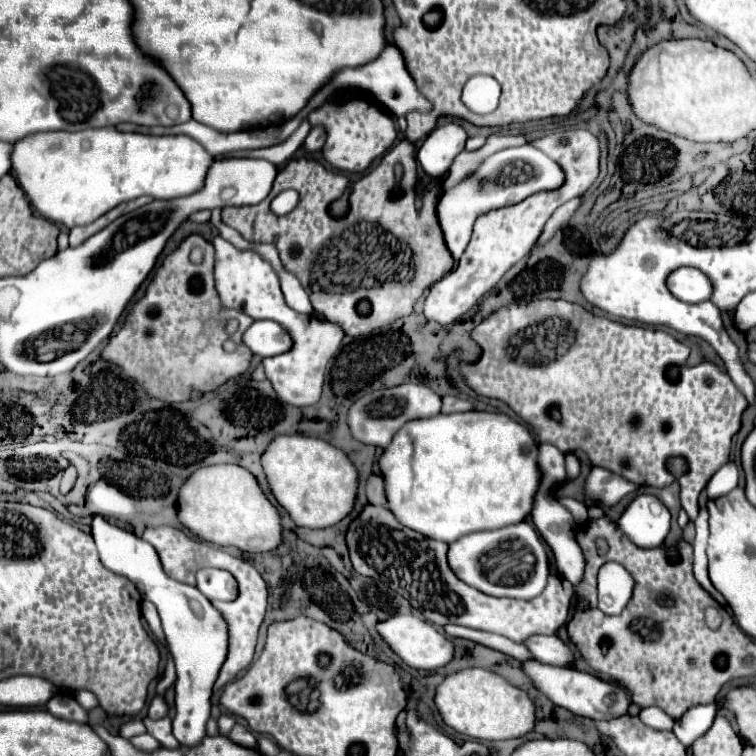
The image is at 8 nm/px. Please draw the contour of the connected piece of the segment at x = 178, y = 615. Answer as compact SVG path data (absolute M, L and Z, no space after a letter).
M99 515L93 519L91 535L95 539L101 563L109 571L133 581L143 599L151 601L157 607L177 667L173 735L185 747L199 745L207 735L205 725L209 721L211 711L211 691L227 653L227 629L223 617L217 613L217 609L213 609L213 605L197 587L167 577L157 557L157 551L147 541L135 537L129 531L119 529L117 525L107 523Z

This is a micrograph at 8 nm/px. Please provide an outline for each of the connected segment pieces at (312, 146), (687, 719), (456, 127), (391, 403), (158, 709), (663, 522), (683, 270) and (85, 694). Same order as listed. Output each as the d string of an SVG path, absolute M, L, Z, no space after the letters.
M321 125L313 127L309 137L307 137L307 149L309 151L319 151L325 145L325 137L327 137L327 133L325 133L325 129Z
M707 703L707 705L697 705L693 709L689 709L681 719L675 721L673 733L677 735L677 739L685 745L691 747L693 741L697 741L701 735L705 735L709 731L709 727L715 721L717 715L717 703Z
M445 123L431 131L431 135L425 139L423 147L417 153L417 161L421 169L429 177L443 177L453 159L465 149L467 133L459 123Z
M403 383L397 387L381 387L375 391L367 391L361 395L347 411L347 425L353 435L353 439L373 445L373 447L385 447L393 439L393 433L411 419L421 419L421 417L435 417L441 411L441 397L431 391L425 385L415 385L415 383Z
M155 695L151 705L149 705L149 715L151 717L167 717L169 715L169 705L165 701L165 697L161 695Z
M637 495L617 521L619 529L643 549L661 545L669 533L669 523L671 515L655 495Z
M679 267L667 277L669 291L685 303L701 303L711 297L711 285L705 273L695 267Z
M81 689L81 691L77 691L77 701L79 701L79 705L81 705L83 709L87 709L87 711L99 705L97 697L95 697L91 691L87 691L87 689Z

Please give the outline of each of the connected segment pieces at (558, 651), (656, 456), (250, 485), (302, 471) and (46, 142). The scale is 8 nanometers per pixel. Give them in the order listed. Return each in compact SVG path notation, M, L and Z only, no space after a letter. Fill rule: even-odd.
M531 635L523 641L523 645L529 649L533 659L549 665L569 665L573 661L569 647L557 637L557 635Z
M569 301L513 303L493 311L473 331L471 339L483 349L479 361L461 363L465 383L483 397L507 403L527 425L535 429L539 443L555 445L559 451L585 451L591 465L603 467L635 485L667 487L673 483L671 463L677 457L681 507L689 519L697 517L699 493L707 481L729 459L731 439L739 431L741 413L749 405L731 377L713 363L687 367L689 347L661 329L633 327L593 315ZM679 367L679 377L669 379L667 369Z
M239 465L199 467L179 489L177 517L191 533L195 533L199 539L215 547L237 547L245 553L263 553L263 551L275 549L281 543L281 525L279 525L281 519L277 509L267 501L255 477Z
M279 435L263 451L261 465L275 501L289 513L297 527L331 527L353 509L357 493L357 469L343 451L323 439Z
M113 125L109 127L99 127L99 129L87 129L87 131L75 131L75 133L69 133L69 131L51 131L51 133L35 133L33 137L25 137L25 141L19 141L15 143L15 149L13 149L13 161L11 161L11 171L15 173L19 185L25 189L25 195L27 199L31 201L31 205L49 221L53 223L61 223L65 227L77 227L77 225L87 225L87 223L93 223L95 219L99 219L101 215L105 215L107 211L111 211L113 207L117 207L119 203L125 203L125 201L131 201L131 199L137 199L141 195L149 195L153 199L177 199L177 197L185 197L185 195L193 195L197 191L203 189L203 183L205 183L205 177L207 177L207 171L209 167L213 165L213 157L197 143L193 141L191 137L187 135L141 135L141 133L121 133L117 131Z

